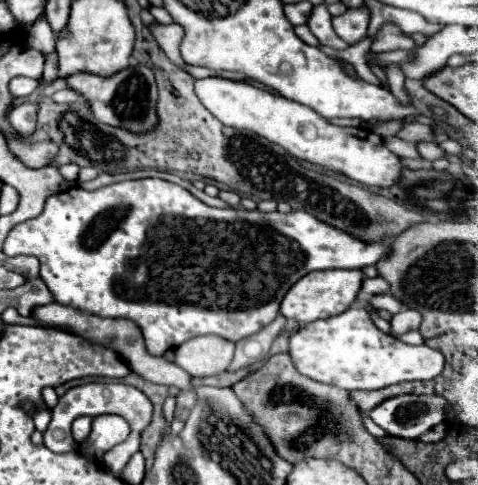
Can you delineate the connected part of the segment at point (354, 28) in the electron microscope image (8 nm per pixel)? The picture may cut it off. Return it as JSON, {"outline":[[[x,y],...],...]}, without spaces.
{"outline":[[[362,4],[360,8],[348,8],[342,16],[332,18],[332,26],[342,40],[346,40],[348,44],[358,44],[360,40],[366,38],[368,20],[370,20],[370,8]]]}

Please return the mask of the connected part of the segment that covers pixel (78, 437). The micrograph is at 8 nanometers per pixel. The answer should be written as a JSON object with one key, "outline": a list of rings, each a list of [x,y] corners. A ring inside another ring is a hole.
{"outline":[[[80,416],[72,422],[72,436],[76,442],[82,442],[90,434],[90,422],[92,422],[90,416]]]}

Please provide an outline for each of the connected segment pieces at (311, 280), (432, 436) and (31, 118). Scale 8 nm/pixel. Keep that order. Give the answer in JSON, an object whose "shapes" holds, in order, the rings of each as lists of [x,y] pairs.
{"shapes":[[[[320,270],[310,272],[308,276],[300,278],[284,296],[280,304],[280,314],[288,320],[296,320],[302,324],[316,322],[320,318],[330,318],[344,312],[356,298],[360,290],[364,274],[360,270]]],[[[442,422],[430,429],[428,432],[420,436],[418,440],[426,442],[426,443],[436,443],[443,439],[447,432],[447,426],[445,422]]],[[[26,102],[26,104],[14,106],[14,108],[10,110],[8,122],[10,122],[10,126],[16,130],[18,136],[28,138],[28,136],[32,136],[32,132],[36,130],[36,106],[38,106],[36,102],[34,102],[34,104]]]]}

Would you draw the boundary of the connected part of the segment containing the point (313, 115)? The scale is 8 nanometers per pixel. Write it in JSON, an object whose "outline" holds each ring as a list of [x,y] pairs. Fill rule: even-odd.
{"outline":[[[202,78],[196,80],[194,88],[200,102],[220,122],[224,122],[230,128],[256,132],[258,136],[264,136],[268,142],[282,146],[298,160],[306,160],[330,172],[344,174],[352,182],[370,188],[392,188],[400,182],[400,172],[404,168],[402,160],[394,152],[390,152],[382,136],[378,136],[370,128],[334,126],[326,118],[322,118],[316,110],[296,100],[284,98],[266,88],[258,88],[244,82],[224,78]]]}

